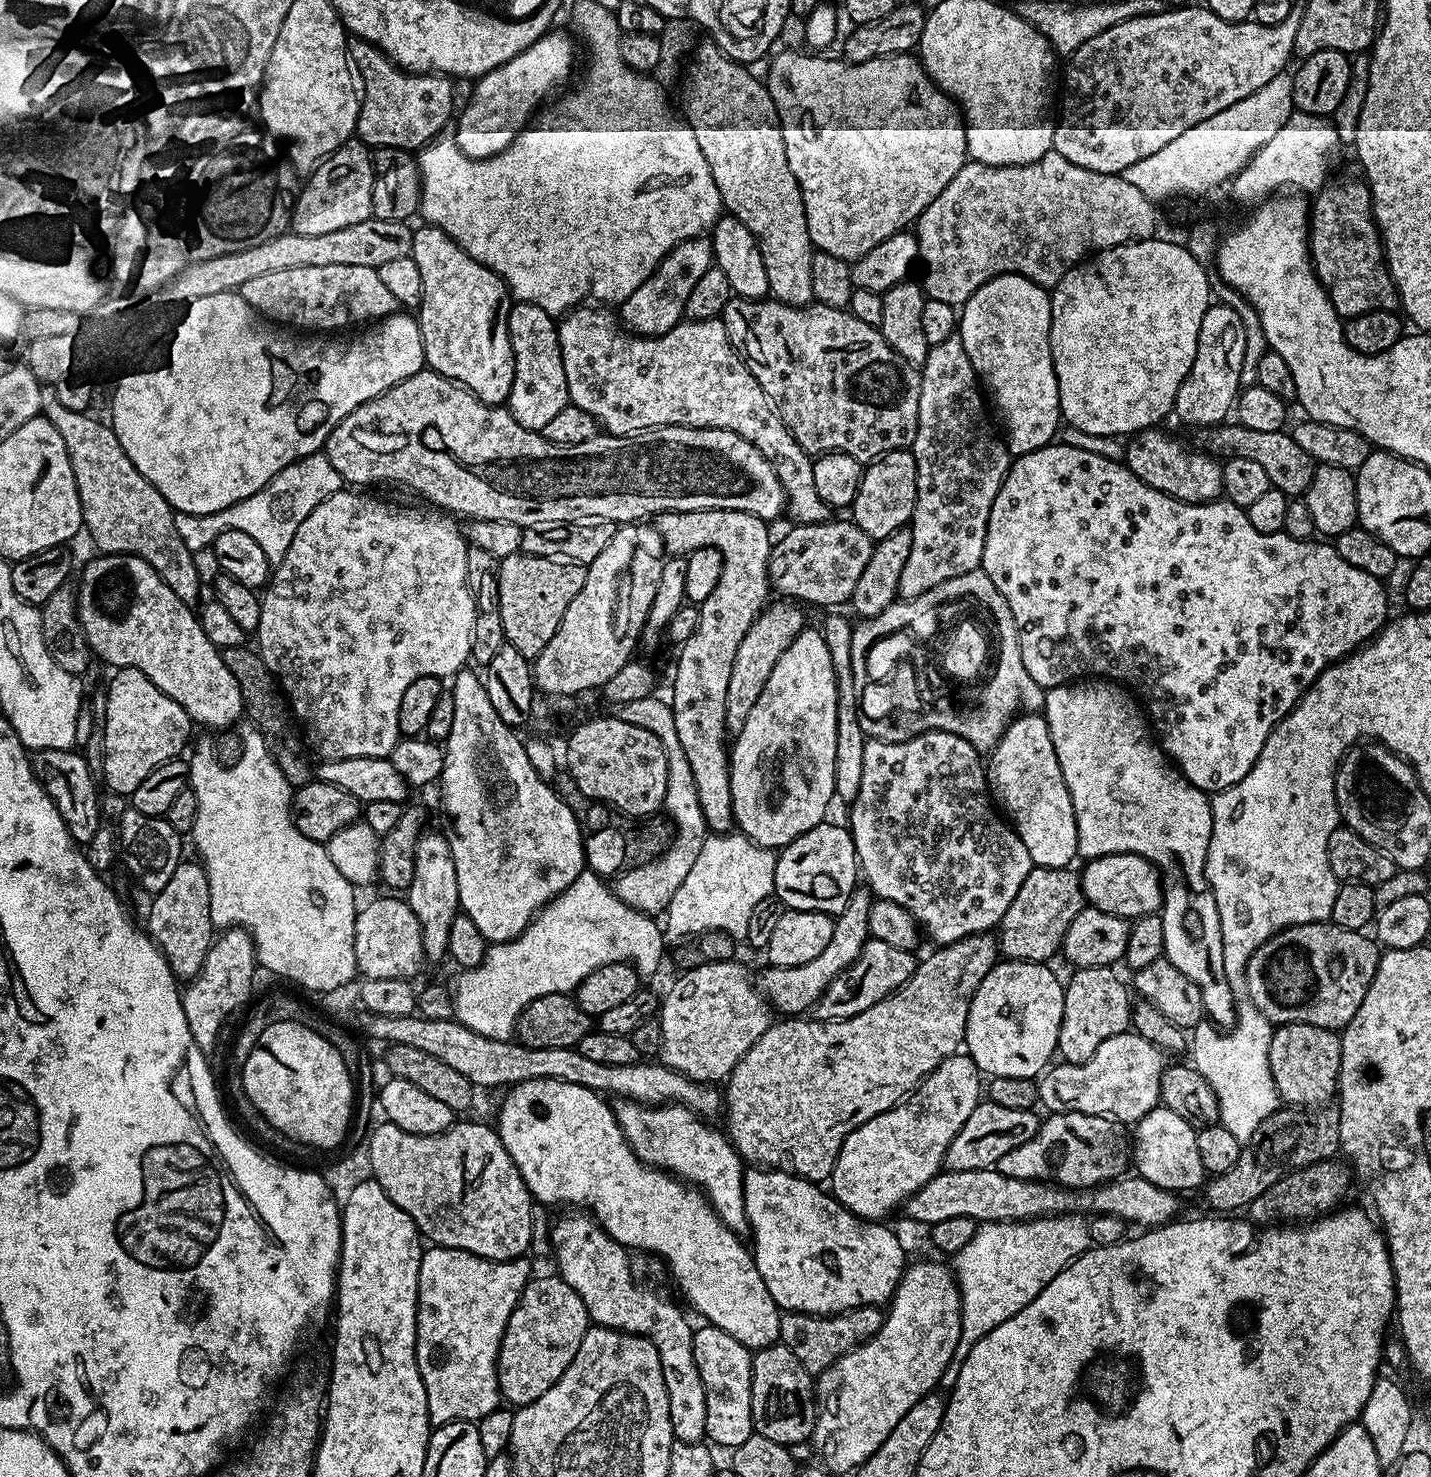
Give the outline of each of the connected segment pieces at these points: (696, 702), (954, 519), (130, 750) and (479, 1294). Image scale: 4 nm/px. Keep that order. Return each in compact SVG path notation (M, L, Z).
M727 510L676 511L660 513L656 518L656 529L664 539L664 549L669 555L688 555L702 547L718 548L724 559L722 578L718 586L714 586L714 594L706 602L706 618L701 619L694 634L679 645L680 657L676 660L676 677L672 680L672 698L674 727L678 739L682 742L683 753L694 772L694 781L701 802L705 822L713 833L731 833L734 828L732 818L732 795L730 794L730 748L726 741L726 686L730 686L730 674L734 670L734 654L738 654L738 646L742 638L746 638L746 630L758 619L761 612L770 603L770 579L768 559L772 557L773 537L768 537L769 525L757 516L745 512Z
M957 334L946 338L946 342L931 345L920 373L918 430L910 449L916 459L918 490L916 509L910 525L910 558L907 559L899 582L900 600L919 599L922 594L926 594L926 590L934 590L934 586L950 578L958 578L958 574L977 571L984 563L990 512L1010 463L1008 445L1001 437L1000 440L996 437L987 407L989 405L986 403L985 393L978 383L974 366L970 366L970 358L966 354L966 346L962 346L962 338Z
M121 668L115 675L116 677L106 685L108 697L106 698L106 738L102 784L104 782L110 791L128 798L134 790L138 790L138 785L142 783L142 778L146 778L146 774L150 774L158 766L167 764L168 761L177 759L181 755L180 751L187 746L188 735L194 731L194 725L186 714L186 710L182 710L182 706L178 706L174 698L162 694L162 690L158 690L158 686L154 686L154 682L146 678L146 674L133 668Z
M432 1246L429 1249L420 1257L416 1291L416 1365L422 1386L426 1386L428 1419L436 1426L455 1420L478 1422L501 1407L496 1359L506 1322L510 1322L510 1314L522 1290L533 1279L534 1271L528 1258L487 1260L461 1248Z

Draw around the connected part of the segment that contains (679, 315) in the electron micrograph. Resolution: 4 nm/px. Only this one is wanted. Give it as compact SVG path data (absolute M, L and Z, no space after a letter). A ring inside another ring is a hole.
M701 234L674 246L674 250L654 269L650 278L646 278L646 282L642 282L642 286L638 286L630 298L618 305L618 316L623 327L637 336L666 334L685 319L686 302L694 291L694 285L713 264L712 242L707 235Z

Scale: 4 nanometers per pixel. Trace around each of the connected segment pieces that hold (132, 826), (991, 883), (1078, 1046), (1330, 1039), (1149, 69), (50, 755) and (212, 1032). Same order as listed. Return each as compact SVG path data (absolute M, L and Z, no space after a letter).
M128 806L120 816L118 827L118 856L122 861L122 868L133 876L135 883L150 893L157 893L170 882L174 870L182 863L180 856L180 840L182 833L170 826L167 818L142 814L138 809Z
M929 730L902 742L869 739L866 750L862 754L862 787L858 790L858 798L850 801L850 808L852 808L850 831L856 847L856 862L863 879L864 876L868 879L867 887L879 899L898 902L898 906L902 906L915 918L921 933L927 939L929 936L936 946L953 944L979 932L992 932L999 925L1006 910L1010 910L1010 902L1014 902L1022 882L1026 882L1026 874L1030 874L1030 870L1034 867L1030 850L1022 846L1022 838L1018 838L1015 828L1009 826L1005 817L994 807L988 786L986 764L981 753L976 751L970 741L956 733Z
M1077 968L1071 974L1072 977L1064 984L1064 1009L1062 1010L1062 1026L1056 1043L1059 1055L1069 1064L1081 1064L1086 1062L1106 1042L1106 1038L1114 1038L1114 1034L1129 1031L1132 1019L1133 1001L1128 1000L1130 988L1115 976L1112 968Z
M1281 1024L1270 1042L1270 1074L1274 1074L1281 1101L1288 1106L1324 1106L1337 1095L1340 1078L1340 1036L1333 1029L1309 1024Z
M1207 6L1200 8L1172 8L1169 7L1158 14L1150 14L1142 18L1130 18L1130 22L1118 22L1118 26L1110 26L1110 30L1098 34L1098 38L1090 38L1086 46L1078 46L1078 50L1067 61L1068 69L1062 72L1062 95L1058 100L1058 119L1054 130L1053 149L1062 154L1062 158L1067 158L1069 162L1074 162L1074 166L1082 166L1082 170L1094 170L1098 174L1110 174L1115 176L1123 174L1126 166L1134 166L1134 162L1139 162L1141 158L1147 158L1150 154L1155 154L1157 150L1162 150L1162 146L1167 146L1169 142L1174 142L1178 134L1186 134L1198 122L1226 110L1226 106L1234 106L1242 98L1254 94L1266 82L1270 82L1276 75L1283 73L1288 67L1288 59L1293 59L1296 47L1294 38L1298 34L1298 26L1302 22L1303 7L1294 6L1290 10L1290 18L1286 22L1278 22L1278 26L1262 26L1251 19L1233 22L1218 18Z
M42 750L31 757L32 771L40 780L46 794L58 807L59 814L66 824L67 832L72 840L81 846L86 846L94 834L102 826L100 820L100 804L96 790L96 778L87 766L83 755L76 750Z
M229 928L221 931L215 937L206 954L206 962L202 962L202 970L183 989L182 999L186 1010L186 1022L190 1022L190 1034L192 1040L198 1042L198 1046L205 1052L211 1053L211 1048L215 1046L216 1039L220 1036L220 1031L224 1028L224 1019L231 1014L235 1008L240 1008L248 1000L248 995L252 992L252 979L258 973L256 963L256 945L252 942L250 933L243 928Z

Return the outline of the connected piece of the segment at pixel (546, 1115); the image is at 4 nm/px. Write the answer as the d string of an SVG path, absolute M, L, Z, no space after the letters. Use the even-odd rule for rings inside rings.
M538 1078L511 1085L504 1094L498 1123L500 1141L522 1174L533 1201L544 1206L572 1204L568 1206L587 1210L592 1219L603 1226L604 1232L625 1248L657 1252L668 1263L689 1306L701 1312L711 1327L726 1330L726 1334L742 1342L745 1348L768 1348L779 1341L782 1310L774 1298L770 1298L770 1290L766 1290L766 1282L762 1282L762 1274L758 1274L756 1258L749 1245L745 1241L743 1244L740 1241L743 1239L720 1221L708 1197L699 1188L642 1163L626 1142L615 1111L609 1105L607 1108L597 1093L570 1082Z

